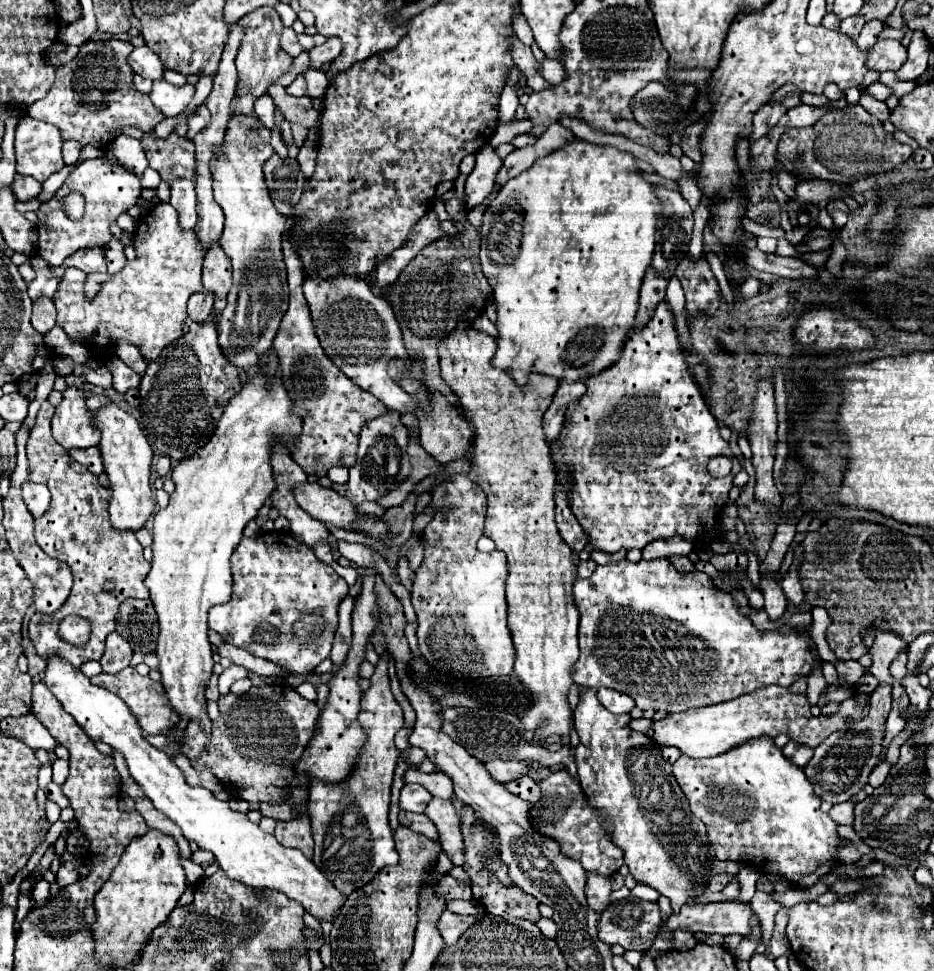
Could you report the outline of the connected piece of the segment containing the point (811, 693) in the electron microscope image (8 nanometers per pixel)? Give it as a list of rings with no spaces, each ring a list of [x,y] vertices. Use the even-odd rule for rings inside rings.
[[[816,669],[816,671],[808,677],[808,691],[806,691],[808,703],[810,703],[810,705],[816,705],[820,693],[822,693],[824,689],[826,689],[826,681],[824,681],[824,675],[822,675],[822,669]]]

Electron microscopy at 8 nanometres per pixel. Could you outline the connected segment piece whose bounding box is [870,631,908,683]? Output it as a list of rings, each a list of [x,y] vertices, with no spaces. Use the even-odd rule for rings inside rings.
[[[878,631],[876,635],[876,641],[874,645],[870,647],[870,655],[874,657],[874,663],[870,667],[870,671],[878,673],[876,677],[880,681],[886,681],[886,683],[892,683],[894,679],[888,675],[888,667],[890,663],[896,659],[896,655],[900,651],[906,651],[908,645],[892,631]]]

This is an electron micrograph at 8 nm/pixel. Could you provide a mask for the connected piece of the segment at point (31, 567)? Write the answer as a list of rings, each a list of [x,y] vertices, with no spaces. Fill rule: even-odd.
[[[22,425],[22,429],[18,431],[18,465],[14,469],[14,473],[10,475],[10,491],[4,497],[4,529],[6,529],[6,541],[16,557],[16,561],[20,563],[20,567],[26,571],[28,579],[34,585],[34,605],[38,613],[54,613],[58,607],[62,607],[62,603],[68,599],[70,589],[72,589],[72,573],[70,567],[62,561],[56,561],[54,557],[46,555],[34,541],[34,517],[30,515],[30,511],[26,509],[26,503],[22,499],[22,485],[28,483],[28,459],[26,459],[26,445],[28,439],[28,431],[26,425]]]

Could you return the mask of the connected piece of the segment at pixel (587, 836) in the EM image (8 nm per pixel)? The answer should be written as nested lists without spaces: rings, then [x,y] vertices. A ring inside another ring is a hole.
[[[566,769],[558,771],[550,777],[546,777],[540,783],[542,799],[538,805],[532,807],[532,823],[534,827],[560,843],[560,849],[566,857],[572,857],[574,861],[582,863],[586,873],[598,871],[600,875],[614,875],[624,865],[624,851],[610,841],[610,837],[604,831],[604,825],[596,819],[596,809],[590,809],[584,793],[580,789],[578,779],[574,779]]]

